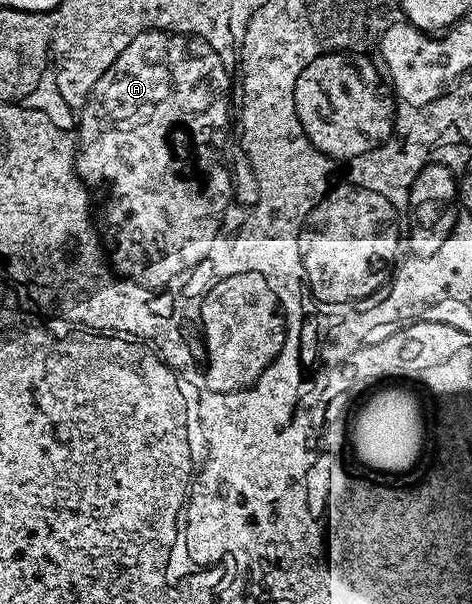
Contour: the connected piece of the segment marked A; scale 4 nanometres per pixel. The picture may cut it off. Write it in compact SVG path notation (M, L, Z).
M145 29L140 35L130 38L130 42L114 57L112 67L96 79L90 88L80 110L82 122L76 128L76 156L74 168L87 186L106 184L110 188L110 198L106 201L106 225L114 232L114 261L112 269L115 274L126 279L133 279L139 285L157 291L161 285L169 283L181 273L189 274L212 251L214 240L222 228L222 218L232 204L232 173L222 162L222 148L226 145L226 128L232 125L232 78L224 67L222 56L202 37L188 33L168 33L165 29Z

